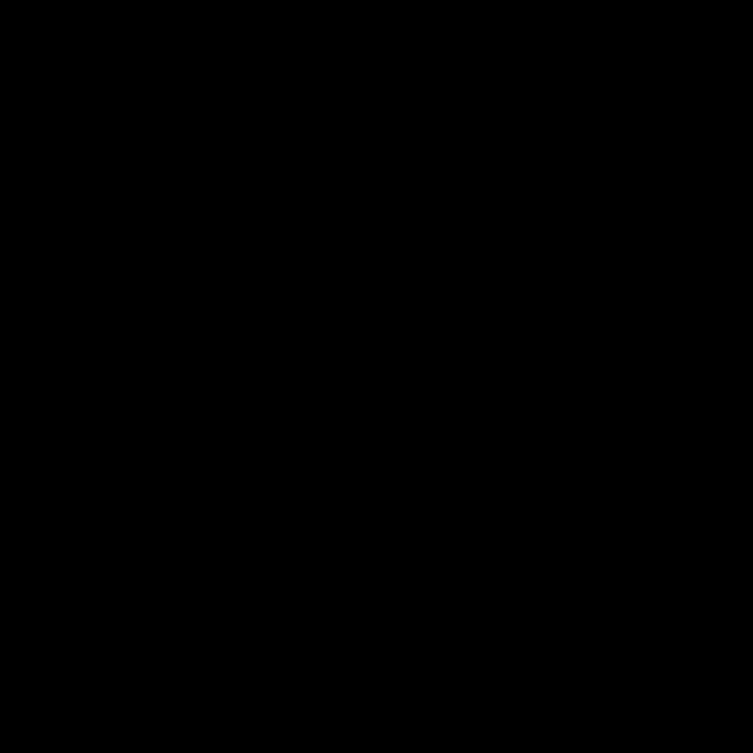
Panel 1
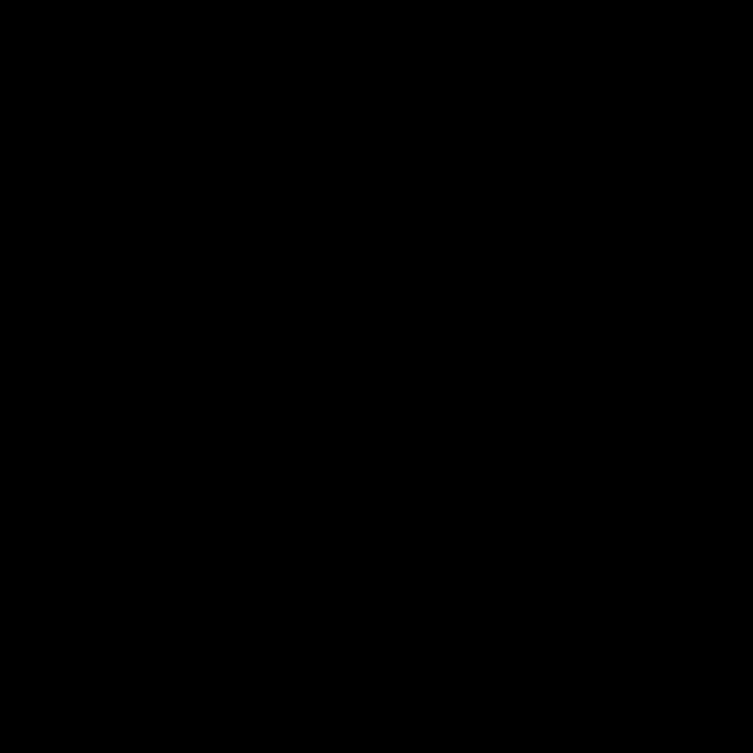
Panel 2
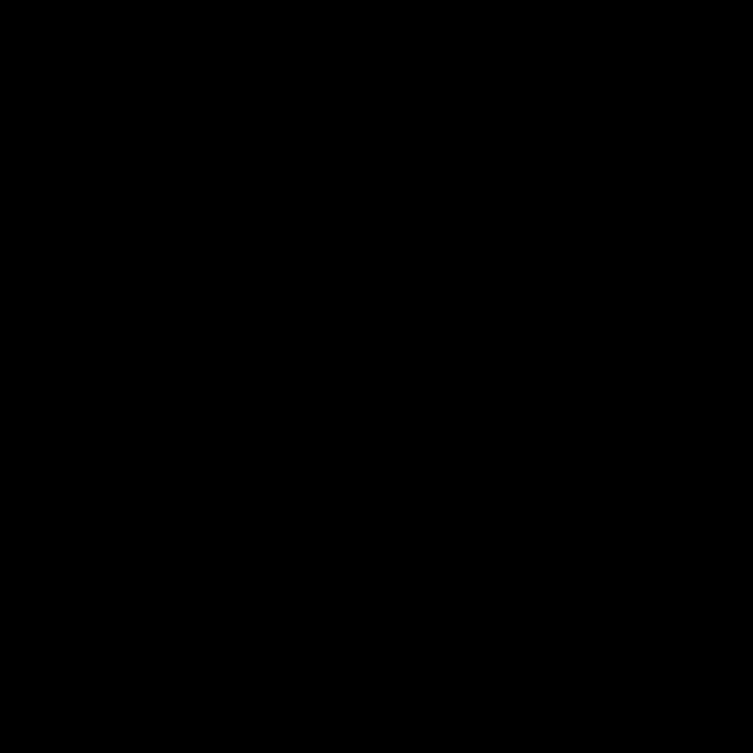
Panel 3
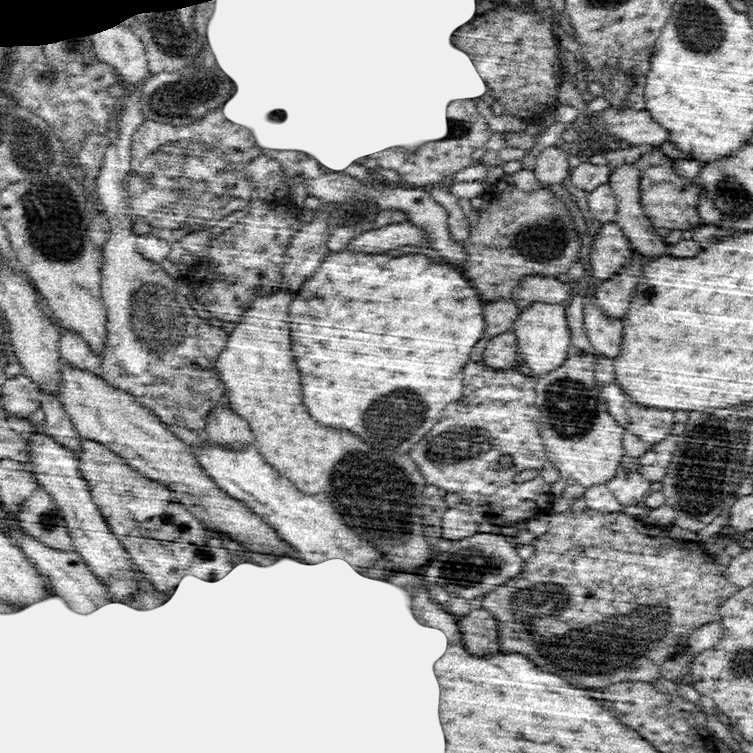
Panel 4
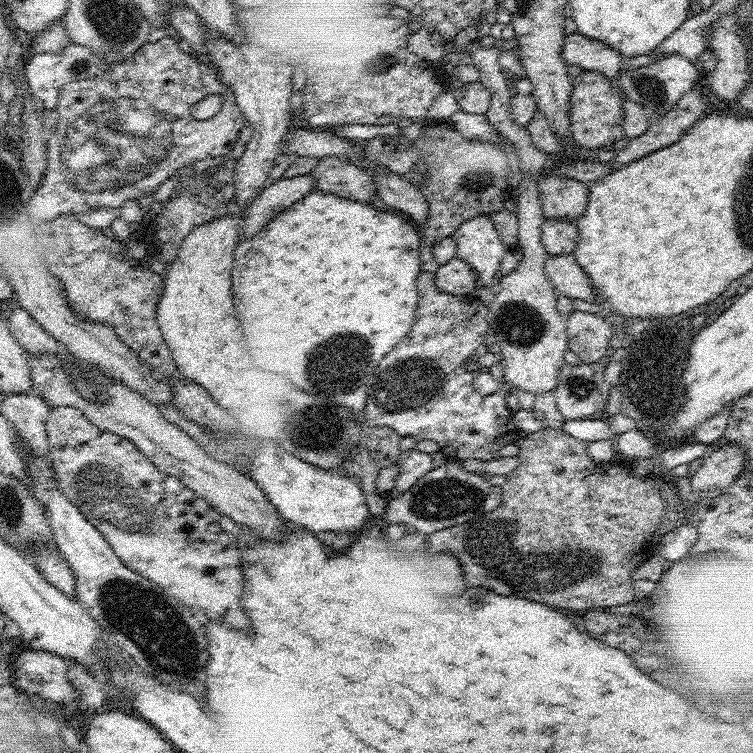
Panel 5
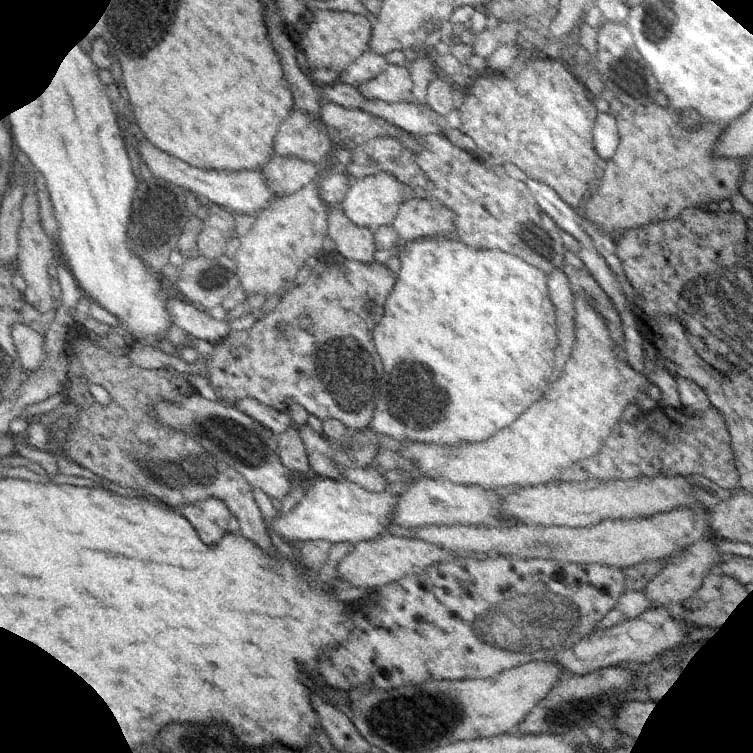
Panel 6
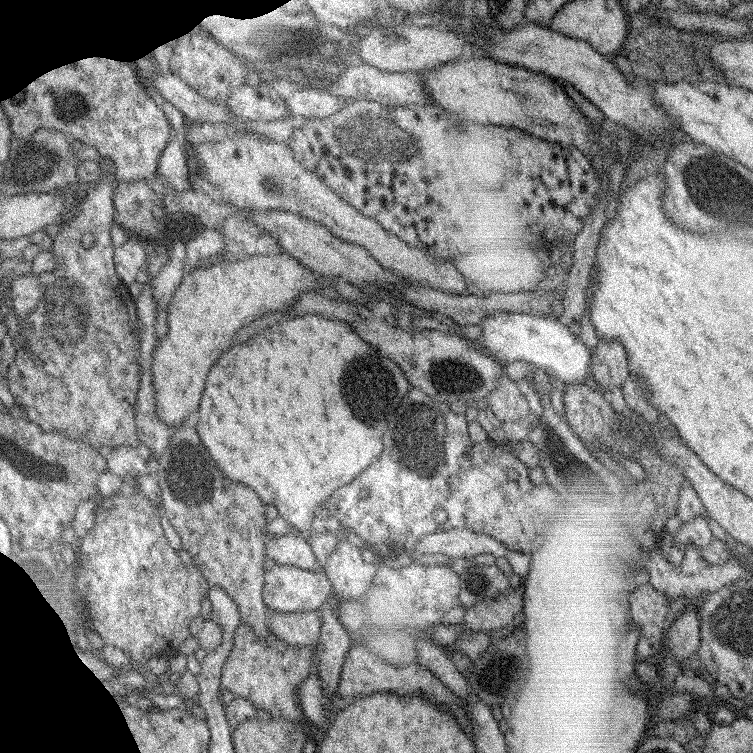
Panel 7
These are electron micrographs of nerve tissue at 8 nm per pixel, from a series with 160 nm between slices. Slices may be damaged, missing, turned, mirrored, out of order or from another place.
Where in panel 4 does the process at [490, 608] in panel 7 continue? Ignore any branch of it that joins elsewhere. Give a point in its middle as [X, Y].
[651, 425]

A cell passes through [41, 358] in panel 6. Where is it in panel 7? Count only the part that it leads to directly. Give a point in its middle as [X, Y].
[683, 637]

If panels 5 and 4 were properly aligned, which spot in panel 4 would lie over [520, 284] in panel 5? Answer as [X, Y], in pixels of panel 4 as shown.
[573, 359]

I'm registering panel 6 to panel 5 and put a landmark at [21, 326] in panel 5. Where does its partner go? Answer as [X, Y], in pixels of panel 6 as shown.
[703, 522]

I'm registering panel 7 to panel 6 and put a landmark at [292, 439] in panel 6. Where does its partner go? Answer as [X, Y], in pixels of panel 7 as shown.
[496, 414]

